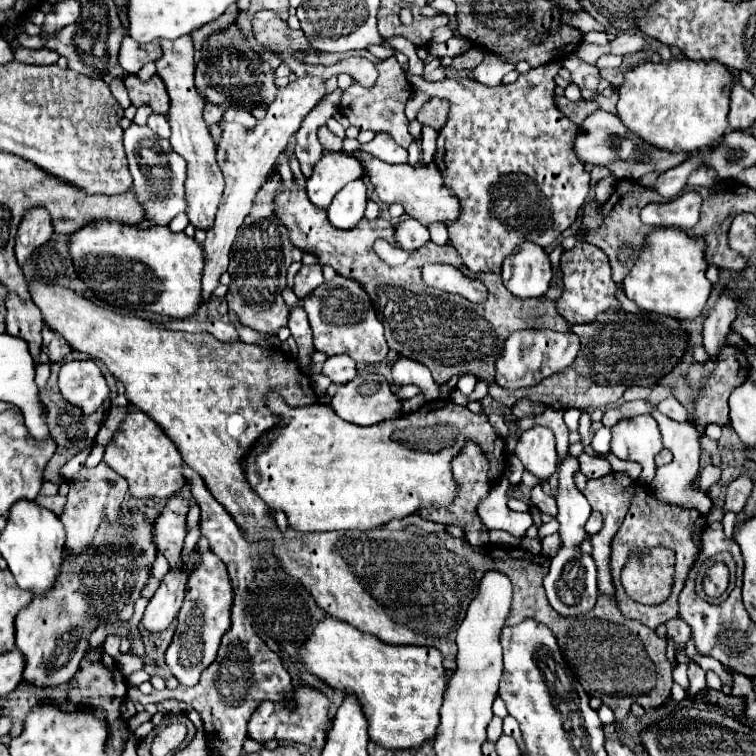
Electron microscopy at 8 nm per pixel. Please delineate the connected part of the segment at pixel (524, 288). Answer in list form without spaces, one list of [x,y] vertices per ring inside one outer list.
[[[526,241],[504,259],[502,283],[514,297],[542,297],[550,287],[550,279],[550,259],[546,251],[536,243]]]

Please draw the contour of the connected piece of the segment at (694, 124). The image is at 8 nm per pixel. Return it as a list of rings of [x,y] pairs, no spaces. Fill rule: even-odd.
[[[672,59],[668,63],[642,63],[626,73],[618,89],[618,117],[658,149],[696,153],[718,143],[728,133],[728,105],[734,83],[732,69],[720,61]]]

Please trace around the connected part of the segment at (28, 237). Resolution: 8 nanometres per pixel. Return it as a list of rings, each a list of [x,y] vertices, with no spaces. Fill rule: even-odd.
[[[32,207],[26,211],[16,233],[16,259],[22,265],[34,249],[44,245],[52,237],[52,217],[44,207]]]

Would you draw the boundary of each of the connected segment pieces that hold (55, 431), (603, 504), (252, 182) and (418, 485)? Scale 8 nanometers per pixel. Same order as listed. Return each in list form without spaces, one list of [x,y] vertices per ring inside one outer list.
[[[54,363],[52,365],[52,373],[50,373],[50,379],[46,383],[46,387],[40,389],[40,399],[48,411],[48,427],[50,427],[50,433],[52,437],[56,437],[56,443],[58,443],[58,451],[54,453],[54,457],[50,459],[50,463],[46,465],[46,471],[44,471],[44,481],[50,481],[50,483],[64,483],[66,477],[60,475],[60,469],[64,463],[68,463],[78,451],[82,451],[98,433],[100,429],[100,423],[104,419],[104,413],[108,411],[110,407],[110,399],[104,401],[104,405],[100,409],[96,409],[96,413],[92,413],[92,417],[80,417],[80,409],[76,409],[76,405],[68,405],[68,401],[62,399],[62,393],[58,389],[58,371],[60,371],[62,363]]]
[[[610,471],[608,475],[600,477],[600,479],[590,479],[586,483],[586,489],[584,489],[584,497],[588,499],[588,503],[592,505],[594,511],[598,511],[604,519],[604,527],[600,533],[592,535],[590,537],[590,543],[592,543],[592,559],[598,567],[598,587],[600,587],[600,593],[608,593],[610,597],[614,595],[614,585],[612,585],[612,577],[610,577],[610,541],[614,539],[616,531],[620,529],[628,509],[630,509],[630,503],[632,503],[632,497],[634,497],[634,479],[630,479],[626,473],[618,473],[618,471]]]
[[[302,77],[286,87],[280,87],[272,105],[268,107],[268,113],[262,121],[256,123],[254,129],[244,129],[240,123],[226,123],[222,141],[218,145],[218,165],[226,179],[226,189],[216,213],[214,227],[208,231],[206,241],[202,243],[204,249],[204,273],[202,273],[202,301],[212,301],[214,289],[218,287],[218,281],[222,273],[228,269],[228,253],[236,239],[238,227],[242,225],[244,217],[250,213],[254,205],[254,197],[258,193],[258,187],[262,187],[266,175],[274,169],[276,157],[286,149],[288,139],[296,133],[300,127],[300,121],[314,109],[314,105],[324,97],[326,87],[320,77]]]
[[[278,393],[266,395],[266,405],[282,421],[246,455],[244,469],[252,489],[276,511],[282,509],[294,531],[340,531],[340,529],[374,529],[392,519],[402,519],[420,509],[448,507],[456,499],[458,485],[452,477],[450,461],[464,449],[464,443],[476,441],[492,465],[488,479],[498,481],[506,471],[504,439],[496,435],[486,415],[474,415],[468,407],[460,407],[450,399],[426,401],[418,411],[400,419],[384,421],[374,427],[360,427],[340,419],[330,405],[308,405],[292,409]]]

